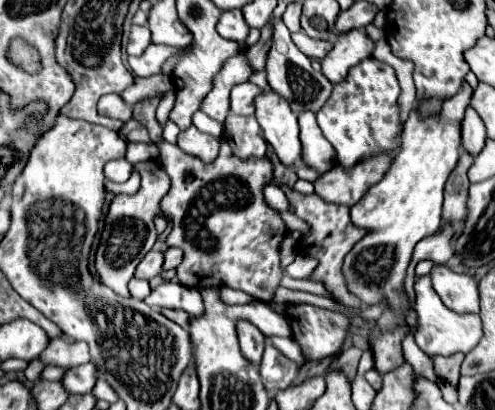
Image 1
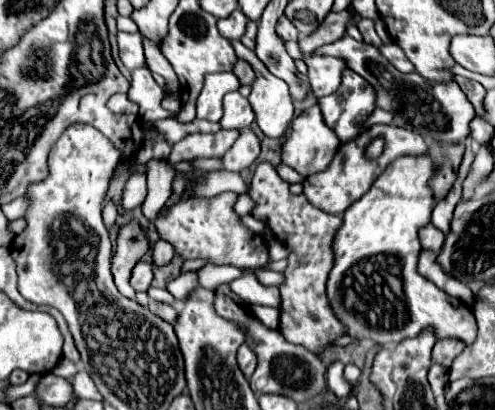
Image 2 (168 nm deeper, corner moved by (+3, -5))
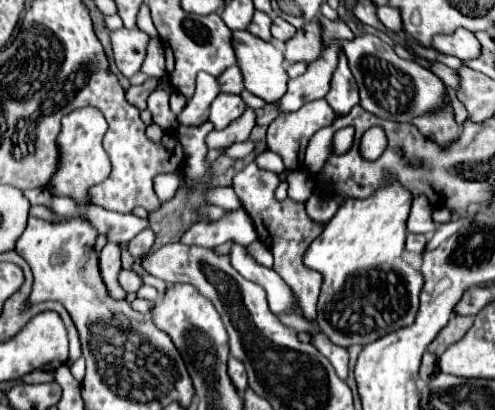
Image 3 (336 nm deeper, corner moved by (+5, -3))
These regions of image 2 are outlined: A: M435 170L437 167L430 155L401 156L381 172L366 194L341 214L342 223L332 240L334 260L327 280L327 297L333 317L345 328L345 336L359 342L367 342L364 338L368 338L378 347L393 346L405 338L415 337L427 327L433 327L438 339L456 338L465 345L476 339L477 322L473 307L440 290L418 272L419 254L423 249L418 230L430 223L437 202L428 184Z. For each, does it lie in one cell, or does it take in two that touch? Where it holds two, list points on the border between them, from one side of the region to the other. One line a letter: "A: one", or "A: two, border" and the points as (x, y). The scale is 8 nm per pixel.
A: one

